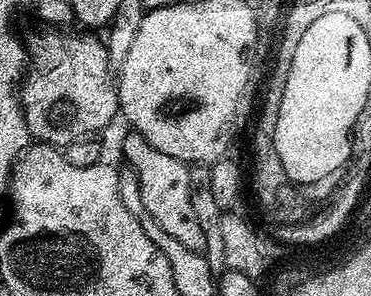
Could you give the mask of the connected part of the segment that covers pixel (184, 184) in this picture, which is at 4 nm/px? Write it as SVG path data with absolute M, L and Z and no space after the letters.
M129 131L122 139L121 153L129 160L126 161L128 168L133 170L141 185L143 207L147 207L147 215L151 215L151 219L155 219L155 223L159 223L159 227L171 235L171 239L183 243L183 247L192 253L204 253L204 235L195 210L191 207L190 166L171 155L163 155L163 151L151 147L151 143L147 143L147 139L135 131Z

